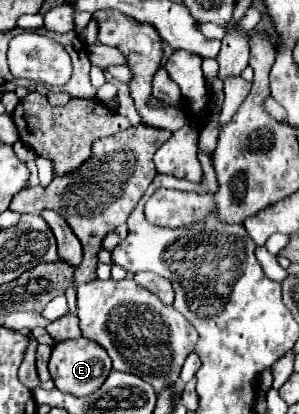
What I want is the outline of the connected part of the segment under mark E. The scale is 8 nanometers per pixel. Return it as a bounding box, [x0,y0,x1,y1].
[49,337,111,397]

